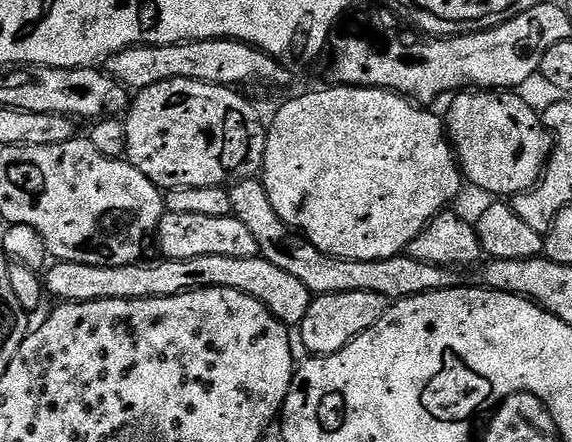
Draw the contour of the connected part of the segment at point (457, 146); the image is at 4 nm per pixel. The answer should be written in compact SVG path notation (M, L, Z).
M461 91L450 100L454 101L449 105L449 114L443 117L449 144L457 154L464 180L485 193L494 193L492 196L497 199L511 199L517 193L535 188L553 152L554 138L541 124L541 113L517 96L521 95L513 91Z

